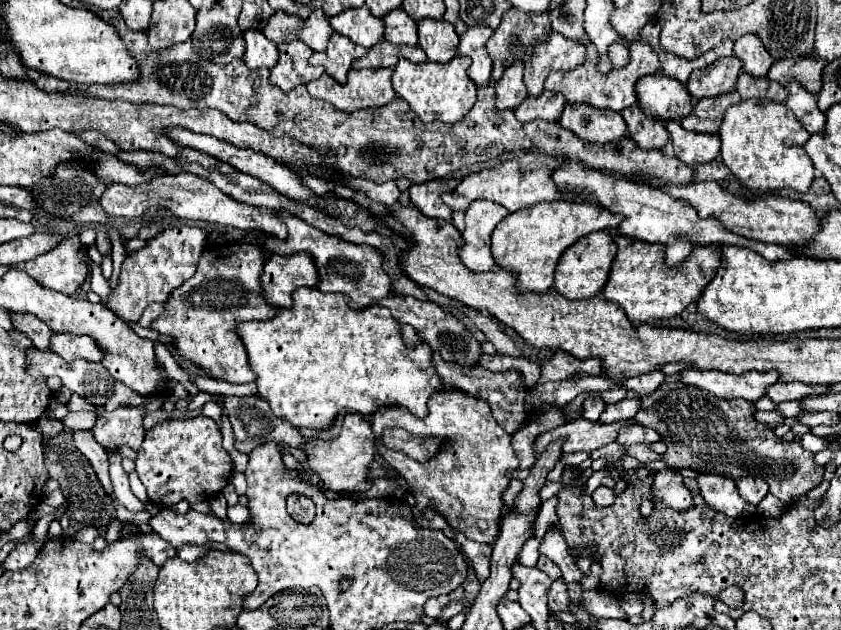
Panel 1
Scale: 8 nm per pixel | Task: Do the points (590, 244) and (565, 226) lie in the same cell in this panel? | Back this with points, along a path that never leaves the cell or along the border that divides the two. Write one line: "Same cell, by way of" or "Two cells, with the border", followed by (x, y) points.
Two cells, with the border (553, 287), (557, 263), (563, 256), (563, 253), (573, 243), (595, 231), (611, 231)

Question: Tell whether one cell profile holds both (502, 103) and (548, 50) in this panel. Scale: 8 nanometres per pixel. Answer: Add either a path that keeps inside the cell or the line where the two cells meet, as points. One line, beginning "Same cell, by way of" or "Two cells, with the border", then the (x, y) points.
Two cells, with the border (523, 62), (523, 81), (525, 82), (528, 94)

